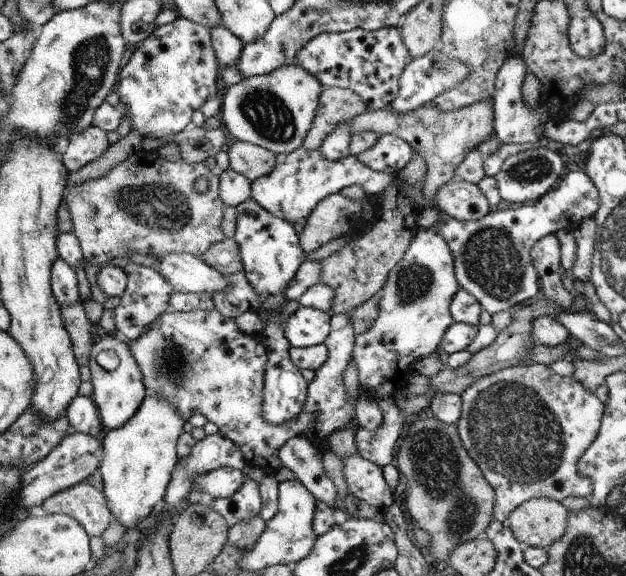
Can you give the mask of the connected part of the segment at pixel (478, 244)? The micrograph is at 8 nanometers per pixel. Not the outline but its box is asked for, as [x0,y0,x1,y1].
[438,171,602,316]

